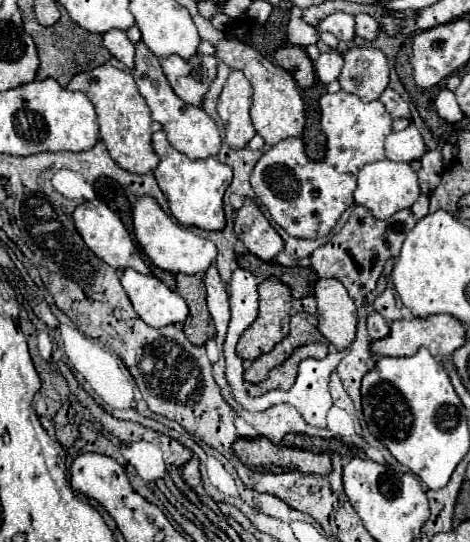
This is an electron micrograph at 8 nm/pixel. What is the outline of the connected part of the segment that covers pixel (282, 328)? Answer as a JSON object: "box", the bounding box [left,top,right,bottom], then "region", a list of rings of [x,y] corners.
{"box":[236,278,292,360],"region":[[[268,278],[258,286],[260,294],[260,312],[258,318],[242,332],[236,354],[242,360],[256,360],[260,354],[270,352],[286,334],[288,334],[288,322],[290,322],[290,308],[292,308],[292,294],[286,284],[282,284],[278,278]]]}

